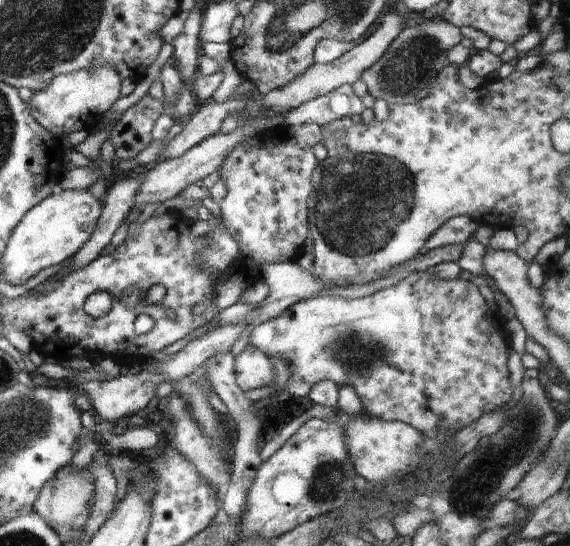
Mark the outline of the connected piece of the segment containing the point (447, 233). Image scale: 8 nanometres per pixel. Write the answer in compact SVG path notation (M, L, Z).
M469 216L450 218L426 240L426 248L435 249L450 244L467 242L475 234L479 224Z

